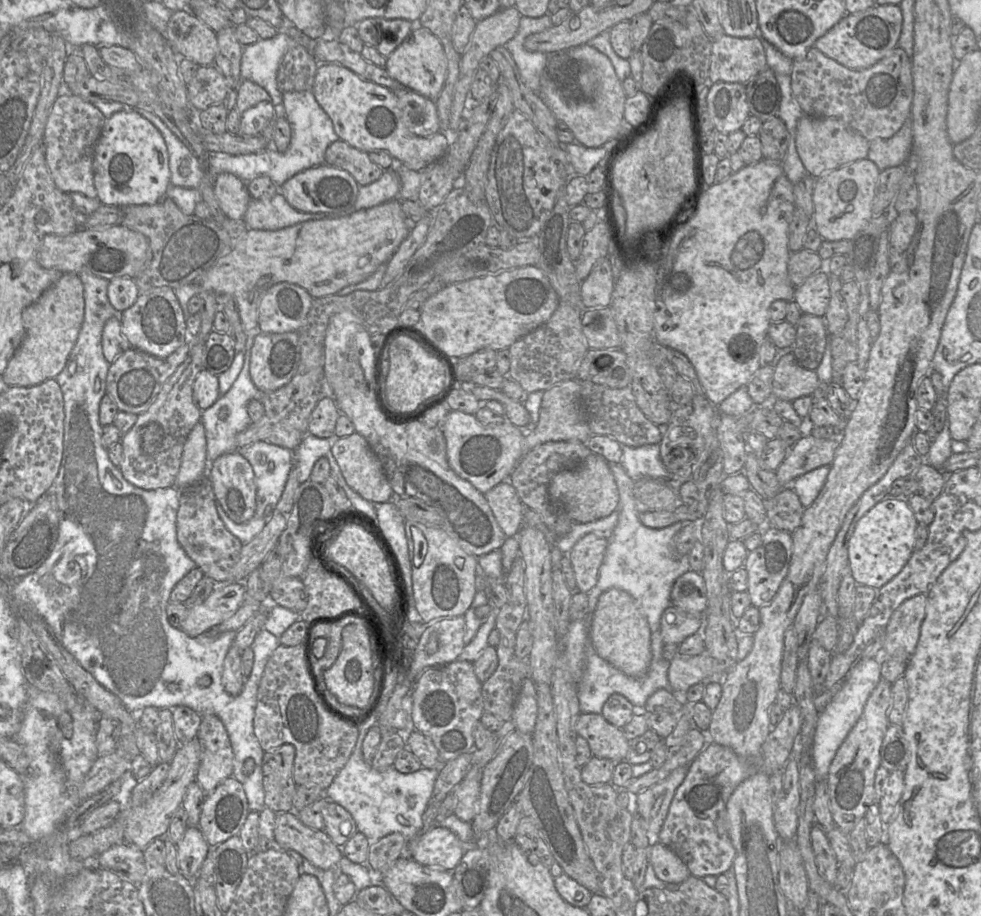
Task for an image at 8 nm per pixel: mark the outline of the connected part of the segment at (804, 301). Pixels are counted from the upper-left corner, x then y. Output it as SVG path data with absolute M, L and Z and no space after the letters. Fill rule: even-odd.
M817 271L795 287L794 301L803 314L824 317L829 301L829 274Z

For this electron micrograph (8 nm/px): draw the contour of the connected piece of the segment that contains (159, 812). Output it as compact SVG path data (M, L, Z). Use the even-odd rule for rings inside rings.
M198 738L178 746L170 762L170 769L164 783L144 805L136 807L128 815L124 830L126 842L124 844L130 844L144 850L154 839L167 836L170 822L176 810L182 806L188 786L196 779L200 759L201 748Z

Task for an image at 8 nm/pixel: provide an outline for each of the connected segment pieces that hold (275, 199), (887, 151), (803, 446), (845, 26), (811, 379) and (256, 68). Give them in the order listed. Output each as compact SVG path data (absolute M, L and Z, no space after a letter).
M279 192L269 200L251 197L244 222L248 229L279 230L307 220L336 218L346 213L306 213L294 209Z
M911 117L891 138L877 138L870 141L867 158L878 167L880 172L891 167L909 164L912 159Z
M804 434L789 450L786 458L775 471L781 486L790 488L798 477L824 466L831 465L839 442L833 439L819 439Z
M875 5L863 12L847 13L814 43L829 58L852 70L864 70L882 59L898 44L902 28L899 5Z
M793 353L781 357L773 376L772 397L793 402L811 396L820 380L815 370L799 365Z
M284 31L269 39L259 39L245 46L241 57L240 75L264 88L274 107L282 104L282 93L277 87L276 76L284 54L300 45Z

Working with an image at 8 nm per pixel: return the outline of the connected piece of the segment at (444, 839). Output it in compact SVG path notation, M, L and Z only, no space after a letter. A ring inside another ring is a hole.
M434 825L417 837L411 858L421 865L452 872L465 850L466 845L451 830Z

